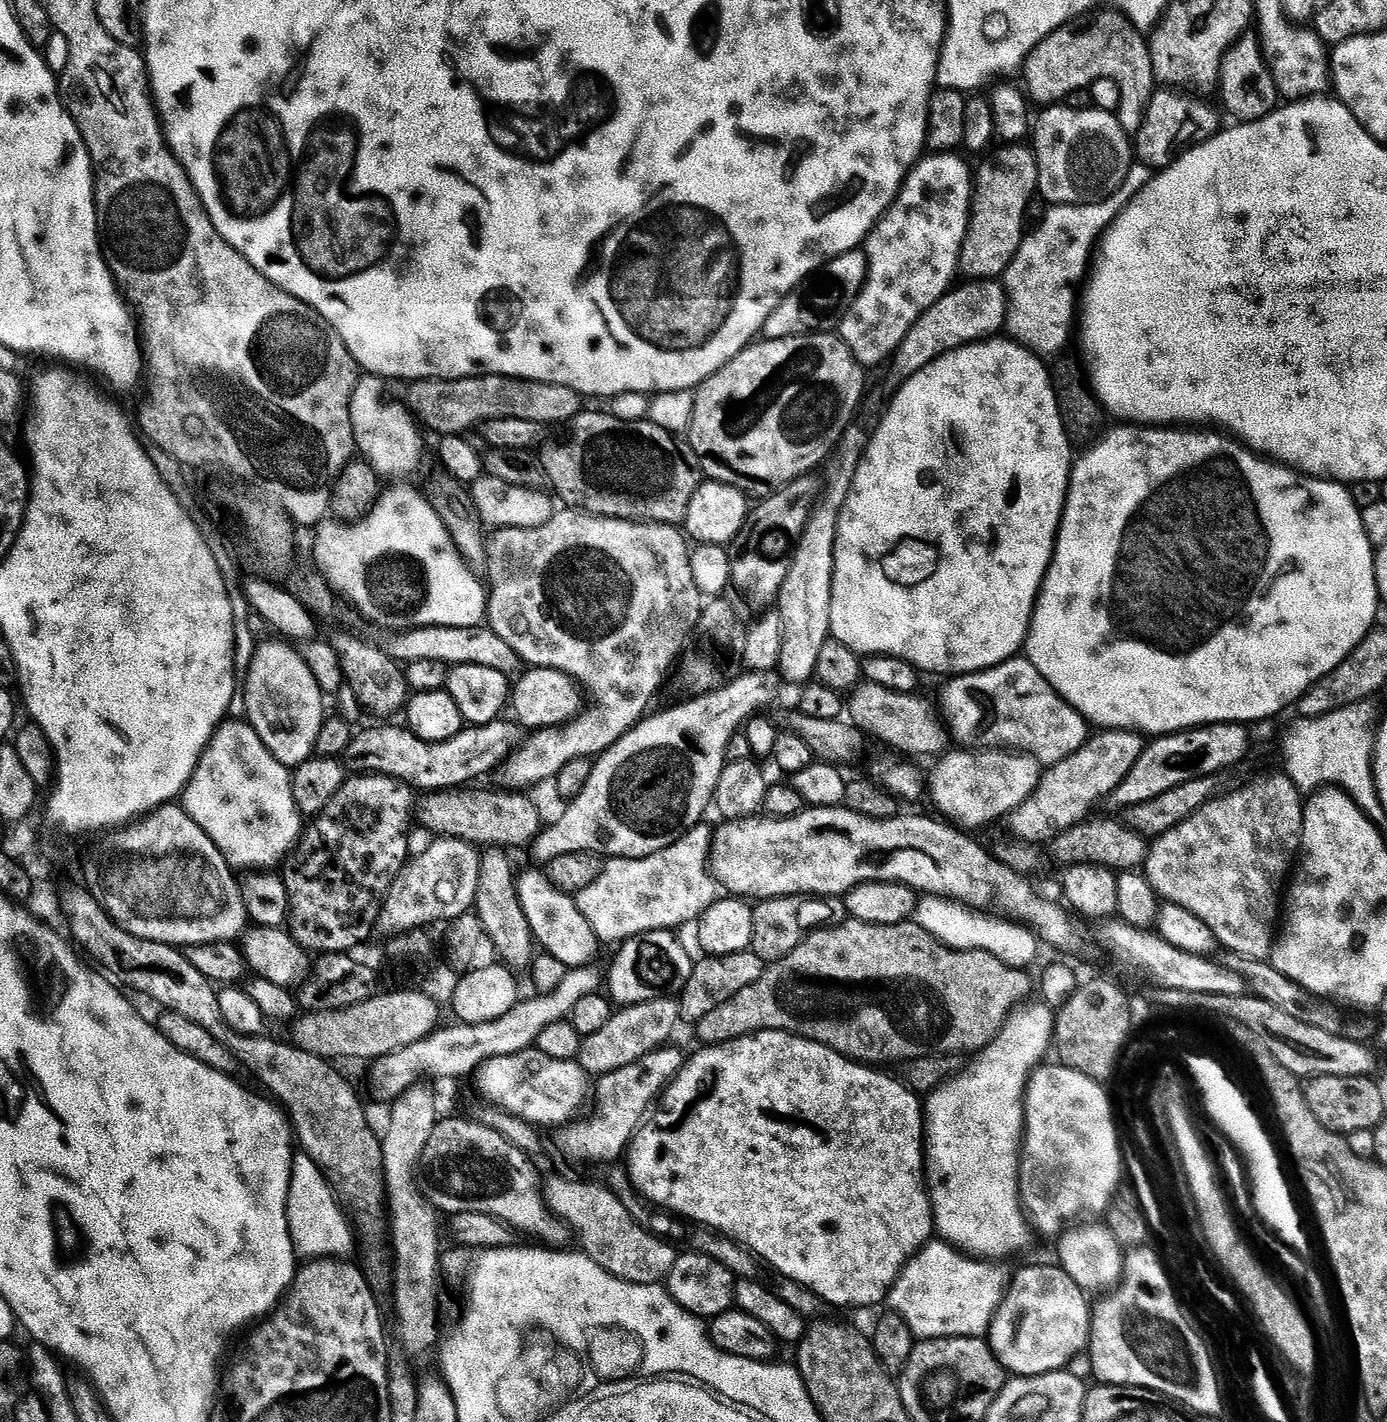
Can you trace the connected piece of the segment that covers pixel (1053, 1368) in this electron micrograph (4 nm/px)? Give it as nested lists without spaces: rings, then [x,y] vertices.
[[[1036,1264],[1033,1268],[1024,1268],[1011,1281],[1010,1288],[1022,1292],[1020,1306],[1028,1312],[1018,1314],[1038,1314],[1038,1332],[1046,1338],[1040,1354],[1032,1354],[1028,1364],[1009,1366],[1007,1371],[1012,1376],[1034,1376],[1034,1370],[1042,1370],[1042,1374],[1058,1372],[1069,1367],[1068,1364],[1080,1351],[1089,1347],[1092,1337],[1092,1317],[1094,1308],[1088,1299],[1089,1293],[1074,1282],[1074,1278],[1061,1266],[1052,1264]]]

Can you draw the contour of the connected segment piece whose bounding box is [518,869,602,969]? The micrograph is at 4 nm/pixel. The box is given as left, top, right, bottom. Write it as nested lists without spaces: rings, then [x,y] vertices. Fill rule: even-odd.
[[[527,869],[521,873],[518,880],[518,898],[533,927],[542,926],[542,930],[539,929],[536,936],[539,943],[547,947],[545,949],[549,955],[556,957],[569,969],[589,965],[594,960],[592,958],[602,944],[574,896],[570,897],[564,892],[554,890],[546,875]]]

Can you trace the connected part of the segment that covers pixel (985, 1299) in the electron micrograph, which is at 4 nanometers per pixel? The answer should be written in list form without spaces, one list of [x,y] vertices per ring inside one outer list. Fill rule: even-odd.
[[[936,1238],[908,1261],[893,1285],[887,1303],[892,1304],[891,1311],[900,1315],[920,1340],[983,1337],[989,1331],[1010,1284],[1010,1276],[1000,1267],[999,1263],[973,1258]]]

